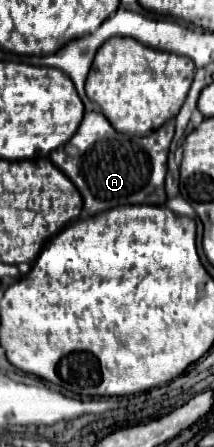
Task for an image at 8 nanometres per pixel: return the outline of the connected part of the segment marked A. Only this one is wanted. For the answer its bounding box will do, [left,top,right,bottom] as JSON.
[50,112,174,216]

